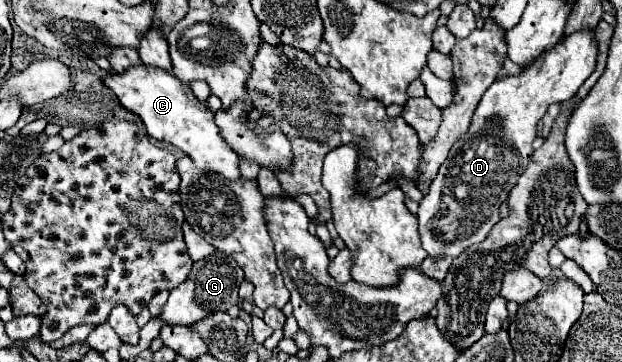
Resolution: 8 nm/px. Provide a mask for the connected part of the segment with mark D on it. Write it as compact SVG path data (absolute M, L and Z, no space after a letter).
M577 31L569 35L567 39L559 41L551 51L543 53L539 61L533 65L523 67L523 71L517 77L503 77L497 79L481 97L469 131L451 147L451 153L447 155L447 161L439 167L437 177L431 181L427 193L419 201L419 235L423 249L437 257L437 255L447 255L447 257L457 257L463 253L469 245L475 245L479 241L485 241L493 225L501 221L499 207L507 199L511 187L517 183L519 175L527 169L527 163L531 161L533 153L533 139L537 137L537 121L547 113L547 107L553 103L563 103L571 99L577 89L585 83L585 79L595 71L597 63L597 39L593 31Z

